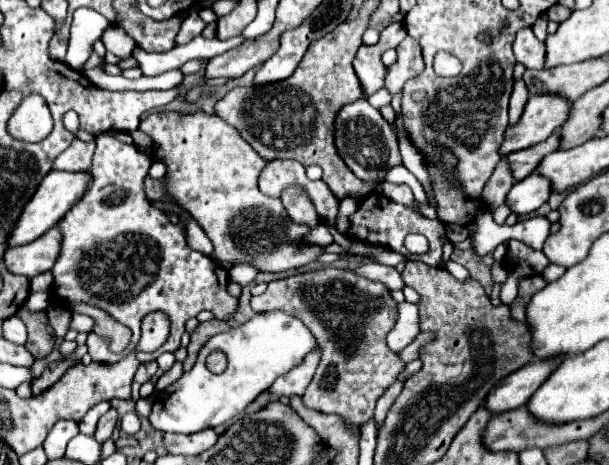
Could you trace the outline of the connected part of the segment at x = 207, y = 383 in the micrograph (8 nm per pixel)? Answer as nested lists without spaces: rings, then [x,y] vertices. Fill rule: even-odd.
[[[282,311],[258,313],[242,327],[214,335],[200,349],[192,371],[184,373],[176,383],[154,395],[154,407],[148,421],[162,433],[170,431],[188,435],[214,429],[242,413],[264,389],[268,389],[280,375],[288,373],[296,363],[300,363],[314,347],[316,339],[308,327],[300,323],[300,319]],[[212,351],[222,351],[228,359],[228,367],[220,375],[210,373],[206,367],[206,357]]]

